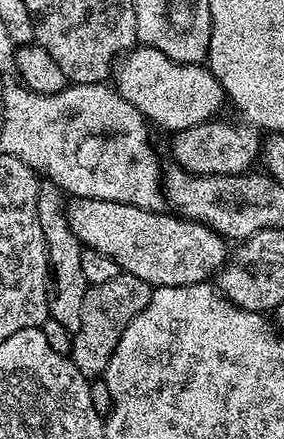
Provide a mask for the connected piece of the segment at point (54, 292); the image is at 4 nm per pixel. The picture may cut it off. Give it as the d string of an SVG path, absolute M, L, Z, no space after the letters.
M46 182L39 187L38 217L40 218L40 230L44 230L44 242L50 267L50 283L48 285L50 320L58 323L66 331L66 334L73 334L76 330L80 330L80 313L84 310L84 294L88 285L80 262L83 246L76 238L76 234L72 232L72 226L68 226L67 203L67 197L58 185Z

